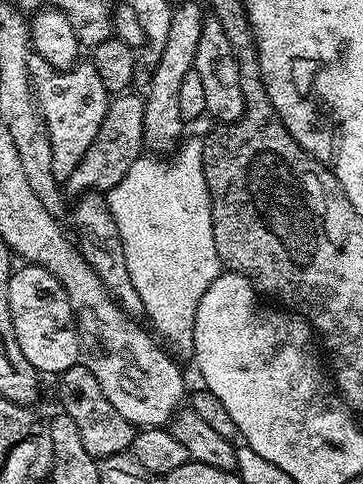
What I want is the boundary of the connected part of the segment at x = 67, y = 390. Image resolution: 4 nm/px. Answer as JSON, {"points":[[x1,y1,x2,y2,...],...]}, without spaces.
{"points":[[82,365,70,367,58,376,59,403,62,414,73,417,77,430,81,433,81,442,85,445,85,453,89,453,96,461,110,455,122,455,135,439,136,428,113,405,109,405,109,397,101,393,101,385,97,385,97,377,89,373,89,369]]}

